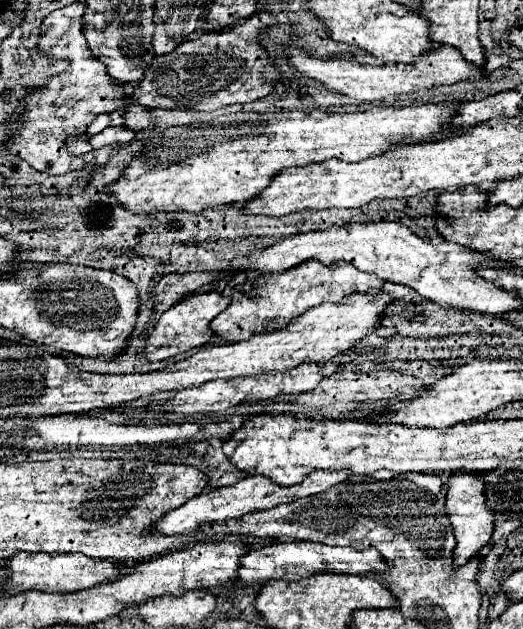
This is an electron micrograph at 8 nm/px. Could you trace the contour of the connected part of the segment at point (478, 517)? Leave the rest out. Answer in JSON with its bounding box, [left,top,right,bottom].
[445,472,495,568]

